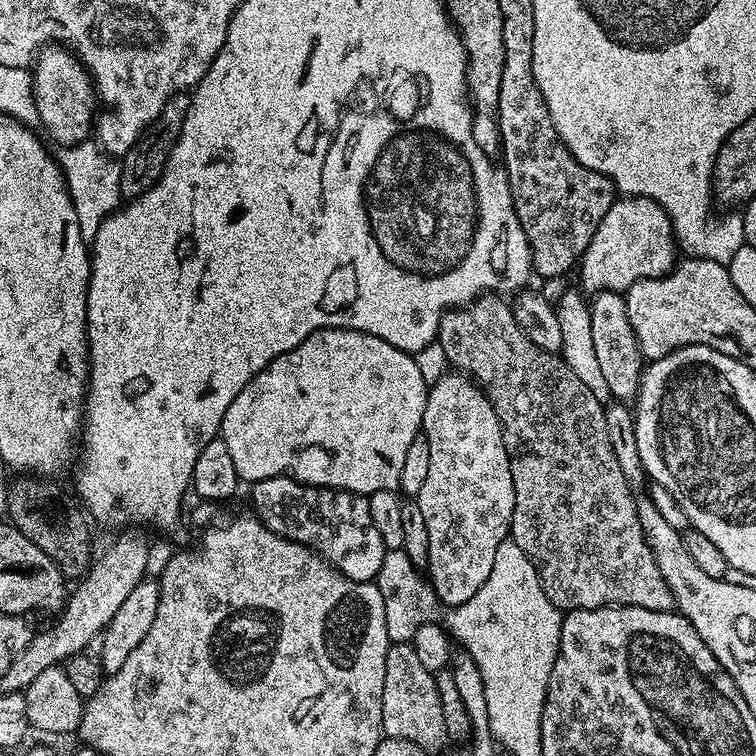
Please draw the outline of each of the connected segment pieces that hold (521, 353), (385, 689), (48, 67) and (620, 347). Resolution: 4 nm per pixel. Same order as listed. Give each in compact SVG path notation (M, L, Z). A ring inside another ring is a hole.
M485 294L477 296L471 304L466 304L458 308L450 308L440 319L436 340L446 350L446 358L449 365L455 371L472 377L477 386L483 390L498 422L502 426L504 435L504 445L506 454L510 458L510 478L514 478L514 514L512 515L512 531L510 538L516 543L526 558L536 568L538 578L542 582L542 590L546 590L546 598L554 602L554 606L561 610L571 610L574 608L607 608L609 606L627 606L630 608L645 608L655 612L671 612L674 608L671 590L667 582L663 580L662 570L659 569L658 562L647 544L647 538L643 534L642 524L639 522L638 510L636 509L637 497L632 496L633 485L622 474L622 469L618 466L617 455L610 444L609 431L606 426L605 405L598 398L594 398L594 393L574 374L566 361L557 353L547 352L540 349L526 336L522 326L515 320L513 305L504 301L507 300L500 294Z
M389 643L386 654L386 682L382 686L382 726L384 736L409 740L418 746L435 750L449 739L442 714L442 698L438 698L436 677L413 650L411 643Z
M63 46L40 49L32 73L32 99L38 124L45 128L60 146L83 144L93 135L98 115L96 86L92 74L73 52Z
M598 292L591 297L588 308L595 355L611 397L615 401L635 401L636 394L640 391L640 376L644 373L646 361L640 353L638 338L630 326L624 296L619 292Z

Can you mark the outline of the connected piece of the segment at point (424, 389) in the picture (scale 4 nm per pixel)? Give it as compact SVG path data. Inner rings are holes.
M323 328L310 334L294 350L286 350L278 358L274 358L246 386L242 386L242 394L230 402L230 410L226 410L226 418L222 418L220 436L234 457L234 470L238 470L241 481L255 482L262 478L275 476L292 476L303 484L313 484L319 488L340 488L343 492L353 492L359 496L373 496L378 490L393 491L400 479L400 468L406 462L406 453L410 450L410 442L421 435L424 426L424 411L428 397L429 384L418 371L416 357L411 352L398 350L398 346L390 346L390 342L382 342L374 334L366 334L349 328Z

